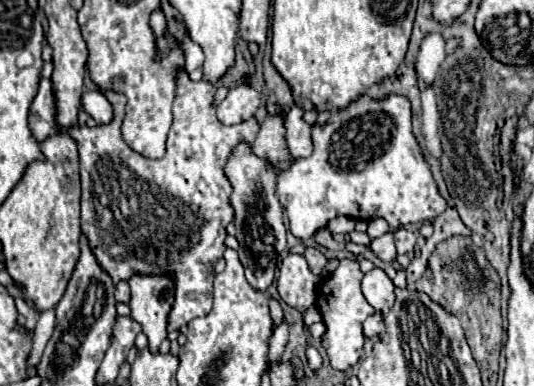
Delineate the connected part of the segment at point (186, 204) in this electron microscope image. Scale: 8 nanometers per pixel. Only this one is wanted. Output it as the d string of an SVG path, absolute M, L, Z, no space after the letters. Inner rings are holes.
M179 67L177 73L175 73L175 105L172 108L173 121L171 128L167 136L167 153L165 157L161 159L145 159L141 157L139 153L135 153L125 141L123 141L123 135L121 135L121 123L123 123L123 117L125 117L125 95L108 90L104 92L106 98L109 100L113 107L114 117L111 123L107 123L105 127L73 127L71 129L71 137L77 141L79 145L79 159L81 159L81 187L83 187L83 195L81 195L81 231L87 235L89 239L89 245L97 257L97 261L101 263L101 267L111 275L113 283L119 283L119 281L129 281L133 275L173 275L173 283L175 283L175 301L173 301L173 307L171 307L171 313L169 313L169 331L177 331L181 327L185 327L191 319L195 317L205 317L209 315L211 311L211 303L213 303L213 265L217 259L223 257L223 251L225 251L225 237L227 237L227 231L225 231L225 225L229 225L233 221L233 205L229 203L229 195L233 191L227 175L225 175L225 163L229 161L229 155L233 153L233 147L237 147L237 143L249 143L249 147L253 145L255 141L255 135L259 131L259 123L257 119L247 119L239 125L223 125L215 111L217 111L217 105L215 105L215 85L213 83L207 83L207 81L191 81L185 67ZM163 209L175 209L177 211L177 217L173 217L171 221L171 227L167 227L167 231L163 231Z

